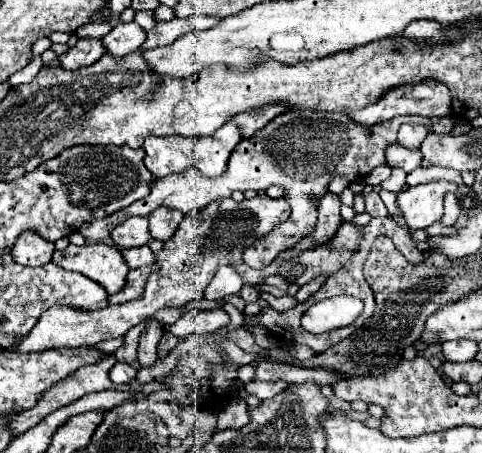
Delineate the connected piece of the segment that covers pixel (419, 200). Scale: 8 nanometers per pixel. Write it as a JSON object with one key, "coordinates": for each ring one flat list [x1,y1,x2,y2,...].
{"coordinates":[[432,180,402,190,398,194,398,204,404,212,406,224,416,230,440,222,444,216,444,194,450,190,458,190,458,186,446,180]]}

